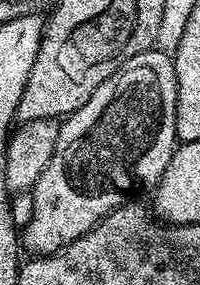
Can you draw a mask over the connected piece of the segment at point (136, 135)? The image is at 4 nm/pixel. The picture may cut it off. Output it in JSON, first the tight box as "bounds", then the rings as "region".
{"bounds":[23,50,179,256],"region":[[[160,50],[141,52],[139,55],[130,58],[117,73],[111,78],[107,78],[107,82],[103,82],[103,86],[99,86],[99,90],[95,90],[95,94],[91,94],[91,98],[87,98],[87,102],[83,102],[83,106],[79,110],[75,110],[70,116],[64,117],[59,124],[61,133],[57,139],[55,154],[51,154],[51,162],[47,162],[47,170],[43,170],[43,174],[39,174],[35,186],[31,189],[33,193],[33,213],[31,214],[31,222],[27,222],[27,226],[23,230],[25,248],[29,251],[29,254],[49,256],[53,252],[67,247],[71,242],[75,242],[75,238],[87,234],[87,230],[94,228],[108,212],[112,212],[114,208],[118,208],[123,203],[132,201],[136,197],[133,196],[136,192],[141,192],[144,188],[149,188],[148,190],[156,189],[157,184],[163,178],[163,170],[167,170],[167,162],[171,162],[173,150],[179,143],[177,127],[175,126],[176,117],[177,75],[173,65],[173,56]]]}

